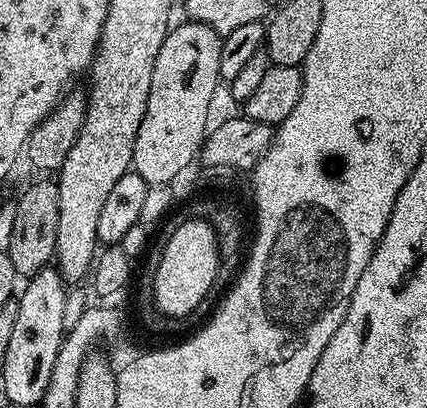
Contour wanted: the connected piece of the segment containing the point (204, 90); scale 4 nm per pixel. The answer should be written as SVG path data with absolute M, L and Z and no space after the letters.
M182 21L177 27L178 24L166 32L164 45L160 45L160 53L156 53L156 65L152 69L152 89L148 93L148 109L136 133L132 170L140 173L140 177L144 177L144 181L151 185L170 184L177 172L189 168L199 158L208 134L206 122L210 119L210 102L213 101L218 87L220 88L218 74L223 36L208 24L195 21Z

